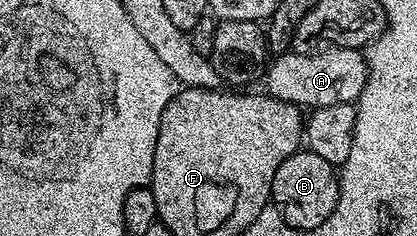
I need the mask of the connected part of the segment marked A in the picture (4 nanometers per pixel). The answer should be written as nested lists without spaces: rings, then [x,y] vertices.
[[[326,46],[312,53],[290,49],[280,52],[274,59],[277,60],[268,64],[263,75],[264,90],[274,99],[293,103],[302,109],[316,109],[323,105],[340,103],[356,104],[357,98],[365,90],[365,79],[369,75],[365,56],[356,47]]]

